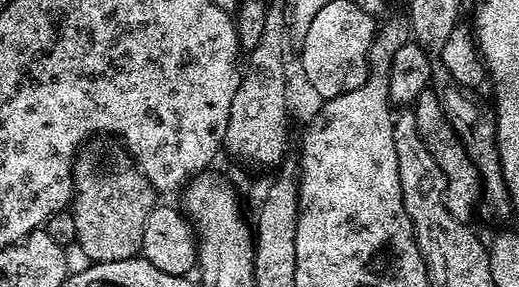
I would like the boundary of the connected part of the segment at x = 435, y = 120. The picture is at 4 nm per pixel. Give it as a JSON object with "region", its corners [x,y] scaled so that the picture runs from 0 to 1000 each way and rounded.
{"region":[[[832,321],[805,334],[800,359],[800,394],[807,474],[815,474],[815,502],[823,502],[823,530],[830,530],[830,544],[838,551],[838,571],[846,571],[846,585],[857,617],[861,739],[869,739],[869,753],[877,753],[877,767],[902,777],[904,756],[913,756],[921,690],[927,676],[929,627],[917,599],[915,571],[902,554],[892,502],[881,484],[869,432],[854,397],[848,352]]]}

